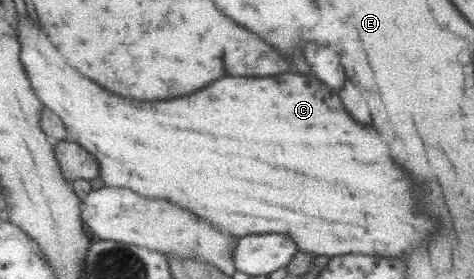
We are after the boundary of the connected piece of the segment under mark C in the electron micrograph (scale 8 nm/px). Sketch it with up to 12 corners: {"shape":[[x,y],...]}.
{"shape":[[30,18],[104,186],[317,256],[404,256],[416,184],[312,74],[142,102]]}

